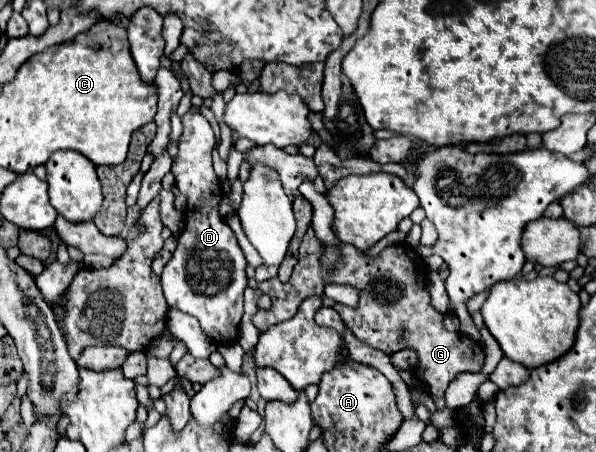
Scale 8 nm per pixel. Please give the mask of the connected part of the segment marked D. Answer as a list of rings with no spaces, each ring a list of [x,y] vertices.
[[[185,113],[181,121],[183,135],[179,139],[179,157],[173,163],[171,173],[175,175],[177,189],[187,197],[185,229],[177,237],[173,257],[163,267],[161,285],[169,307],[197,317],[203,331],[213,337],[215,343],[227,343],[239,335],[243,291],[247,287],[247,261],[233,229],[219,213],[223,189],[211,163],[211,153],[215,147],[213,129],[201,113]]]

